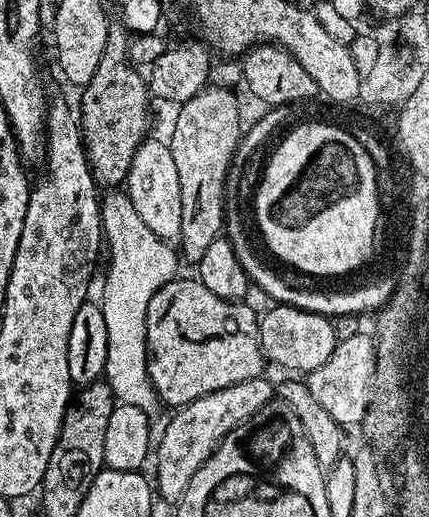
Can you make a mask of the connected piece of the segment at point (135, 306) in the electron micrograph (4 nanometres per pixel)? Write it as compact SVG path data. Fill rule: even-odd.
M111 190L108 196L104 195L101 200L101 215L103 218L103 235L105 237L106 247L111 247L111 265L107 268L107 281L103 284L103 300L101 299L101 307L105 314L105 330L109 330L109 350L107 351L107 370L105 373L106 383L110 384L111 391L114 392L116 401L121 404L128 404L129 406L137 406L141 410L145 410L148 414L154 413L155 407L160 407L161 401L155 395L155 387L151 384L151 379L147 373L147 315L149 314L149 302L153 298L153 294L157 294L157 290L161 290L161 286L168 284L170 280L176 279L175 272L181 265L180 257L177 255L170 243L161 238L157 238L157 234L153 234L153 230L149 230L149 226L145 226L145 222L141 222L141 214L137 214L137 210L133 210L130 200L126 195L119 190Z

